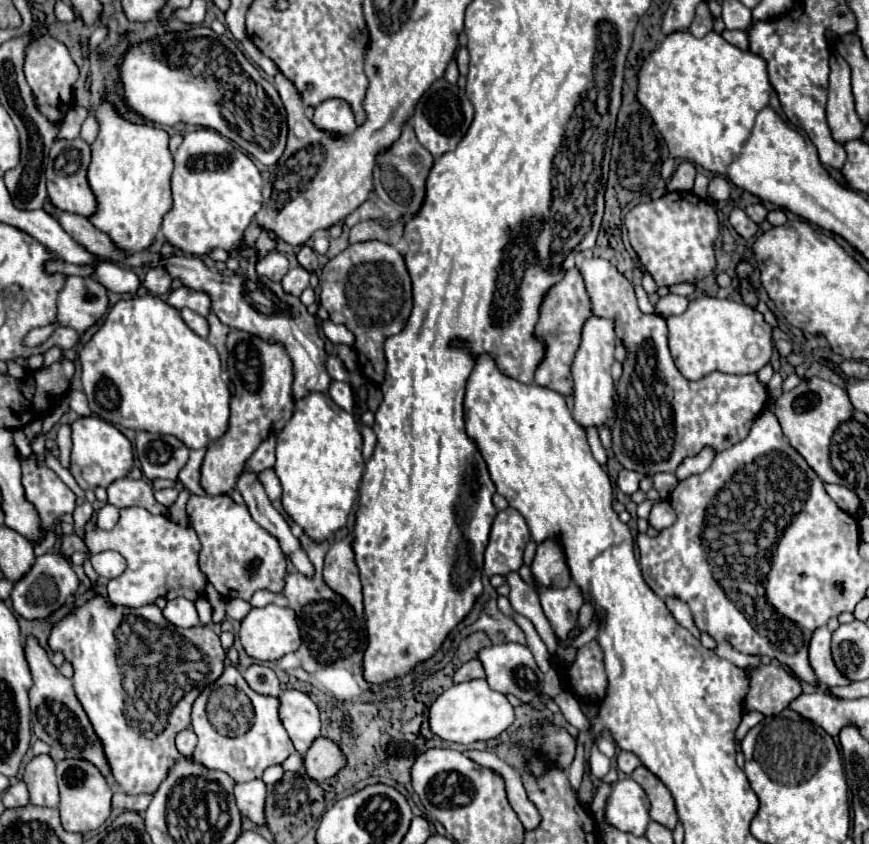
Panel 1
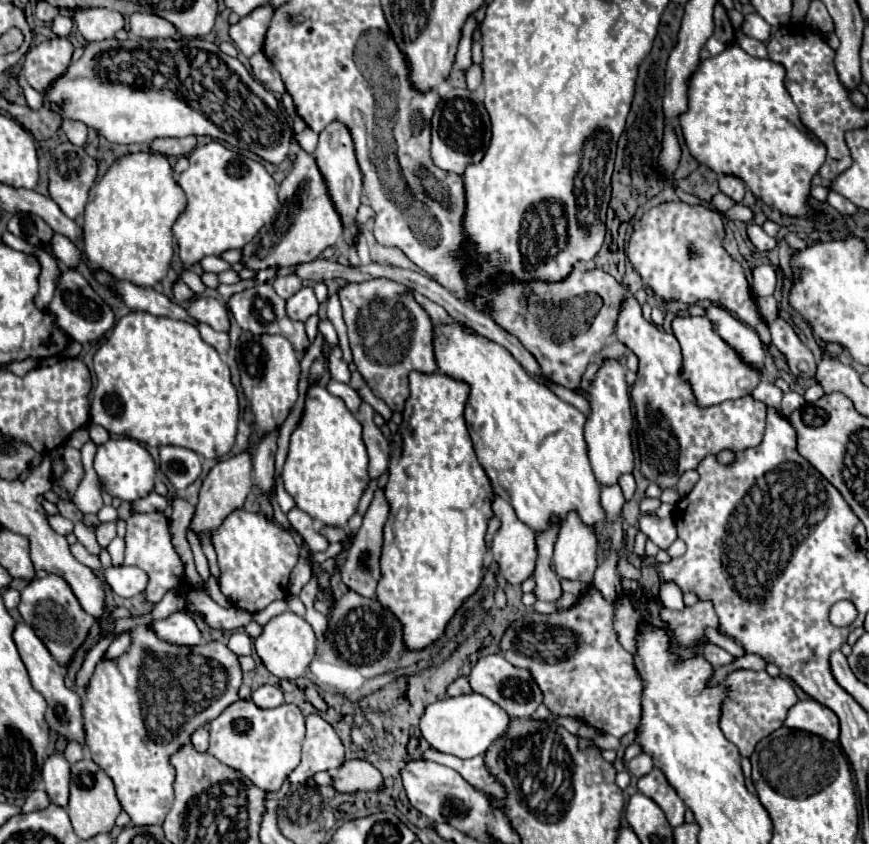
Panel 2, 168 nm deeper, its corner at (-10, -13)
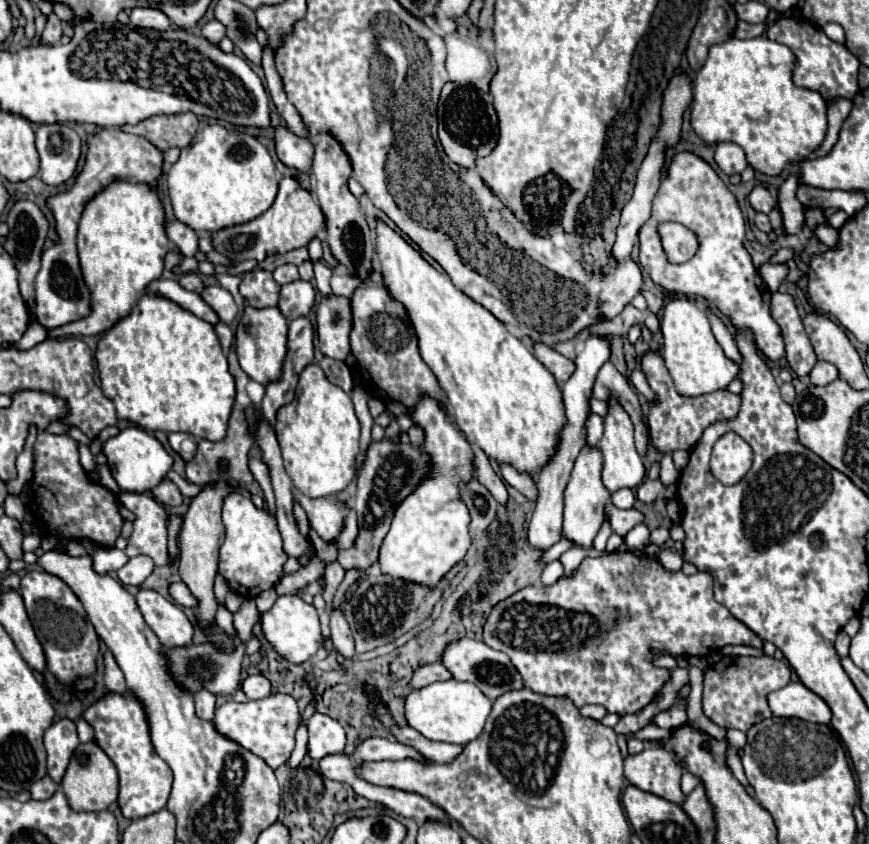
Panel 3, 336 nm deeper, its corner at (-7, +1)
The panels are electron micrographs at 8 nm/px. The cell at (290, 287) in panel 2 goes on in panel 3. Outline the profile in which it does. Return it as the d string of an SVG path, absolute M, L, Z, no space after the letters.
M283 264L279 266L275 272L273 272L275 280L279 284L287 284L287 282L293 282L293 280L299 280L299 272L297 272L297 266L295 264Z

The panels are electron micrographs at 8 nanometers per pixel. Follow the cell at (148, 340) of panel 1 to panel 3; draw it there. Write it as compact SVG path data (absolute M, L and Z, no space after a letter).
M143 294L137 302L137 306L133 308L133 312L119 320L111 330L107 330L103 334L103 338L99 340L97 344L97 370L99 370L99 380L101 380L101 390L103 394L113 400L115 408L117 408L117 418L119 420L129 420L129 422L135 422L139 426L143 426L145 430L149 432L189 432L197 438L205 438L205 440L211 440L211 442L217 442L217 440L223 440L223 436L227 434L227 420L229 420L229 414L231 414L231 406L233 406L233 400L235 400L235 380L233 376L229 374L227 354L221 350L221 344L219 344L219 338L215 334L215 328L205 322L205 320L199 320L195 314L179 308L179 304L167 300L165 296L159 296L159 294Z

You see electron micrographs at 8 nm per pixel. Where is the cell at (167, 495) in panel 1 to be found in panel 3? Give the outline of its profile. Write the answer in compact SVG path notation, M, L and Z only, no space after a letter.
M219 606L219 610L217 610L217 626L233 640L233 636L235 636L235 630L233 630L233 614L229 610L225 610L223 606Z

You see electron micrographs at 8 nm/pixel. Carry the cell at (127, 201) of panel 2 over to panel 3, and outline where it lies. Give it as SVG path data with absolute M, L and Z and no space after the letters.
M113 182L85 206L79 220L77 248L83 280L91 292L91 316L57 328L55 336L103 334L131 314L145 288L161 278L165 254L171 248L163 222L165 208L161 198L147 184Z

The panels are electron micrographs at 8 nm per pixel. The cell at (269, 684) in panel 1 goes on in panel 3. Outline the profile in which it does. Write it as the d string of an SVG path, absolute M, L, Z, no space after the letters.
M255 674L255 676L247 676L241 684L241 690L245 692L245 696L249 700L261 700L265 696L269 696L271 692L271 682L263 676L263 674Z

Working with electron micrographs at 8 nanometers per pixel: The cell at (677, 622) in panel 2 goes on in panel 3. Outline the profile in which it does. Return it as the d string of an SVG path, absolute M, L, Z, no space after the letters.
M615 550L601 558L585 558L573 574L561 576L555 584L533 584L501 600L483 626L483 642L505 652L523 676L525 686L533 692L567 696L579 708L585 704L601 704L619 716L639 712L669 680L669 670L653 666L653 660L665 654L709 656L727 644L763 648L763 640L755 632L735 616L727 616L727 608L715 602L713 580L707 572L697 572L693 576L685 576L681 570L667 572L659 560L629 550Z

